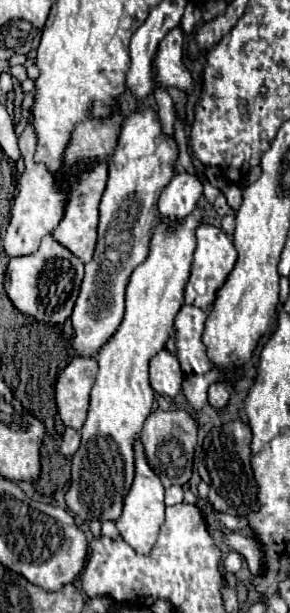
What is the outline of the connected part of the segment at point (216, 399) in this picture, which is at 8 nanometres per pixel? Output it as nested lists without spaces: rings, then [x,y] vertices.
[[[215,383],[209,387],[209,403],[211,407],[215,409],[223,409],[229,401],[229,395],[231,395],[231,385],[227,383]]]

